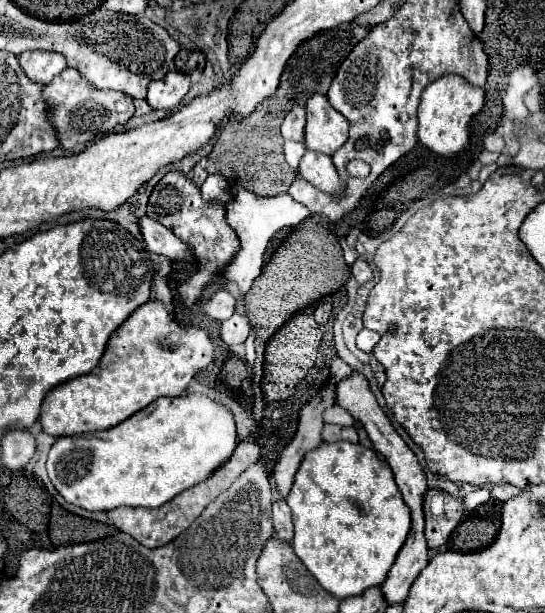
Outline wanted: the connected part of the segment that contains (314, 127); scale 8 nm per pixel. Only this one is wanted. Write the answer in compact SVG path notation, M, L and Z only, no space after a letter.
M320 93L308 99L306 113L306 147L332 157L348 139L348 121Z

